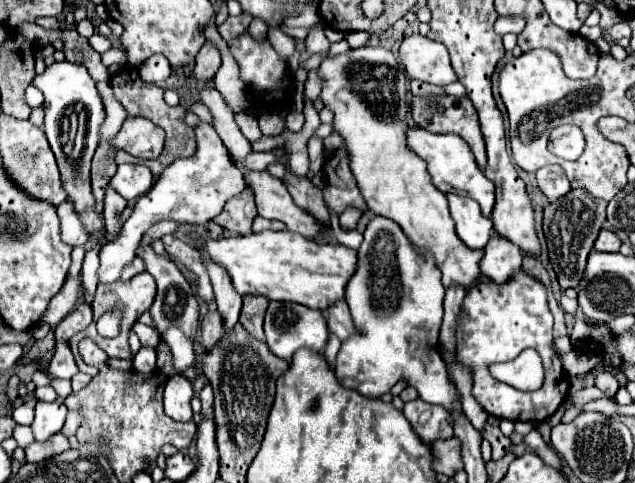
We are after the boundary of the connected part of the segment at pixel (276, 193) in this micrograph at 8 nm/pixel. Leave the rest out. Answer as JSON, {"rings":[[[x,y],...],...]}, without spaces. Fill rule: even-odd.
{"rings":[[[248,171],[244,173],[244,181],[254,191],[260,217],[278,219],[292,233],[310,239],[320,233],[320,225],[316,225],[308,213],[302,213],[302,209],[296,209],[286,185],[280,179],[272,177],[268,171]]]}

